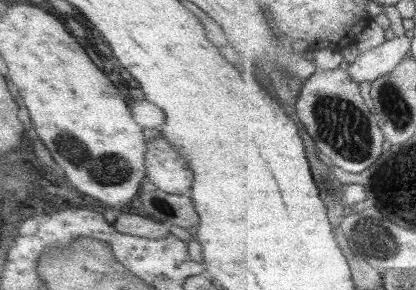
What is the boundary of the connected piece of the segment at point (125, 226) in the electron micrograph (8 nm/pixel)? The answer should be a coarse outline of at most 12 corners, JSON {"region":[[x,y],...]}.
{"region":[[121,212],[112,226],[124,234],[149,239],[169,234],[169,224]]}

